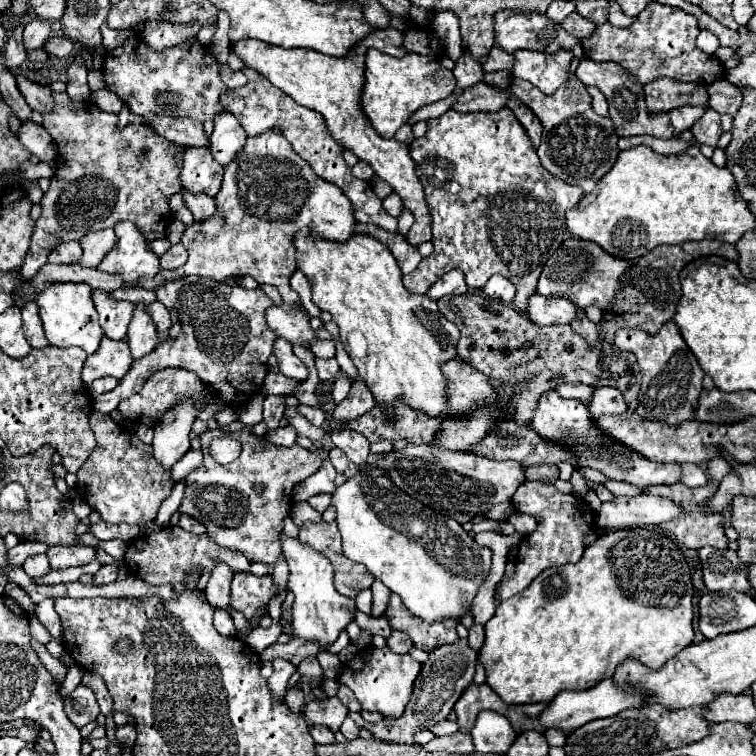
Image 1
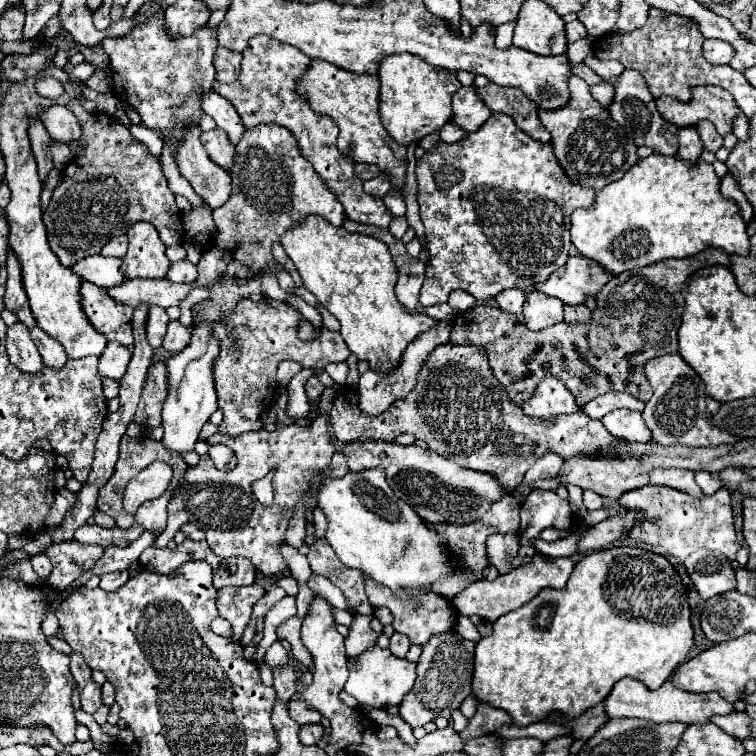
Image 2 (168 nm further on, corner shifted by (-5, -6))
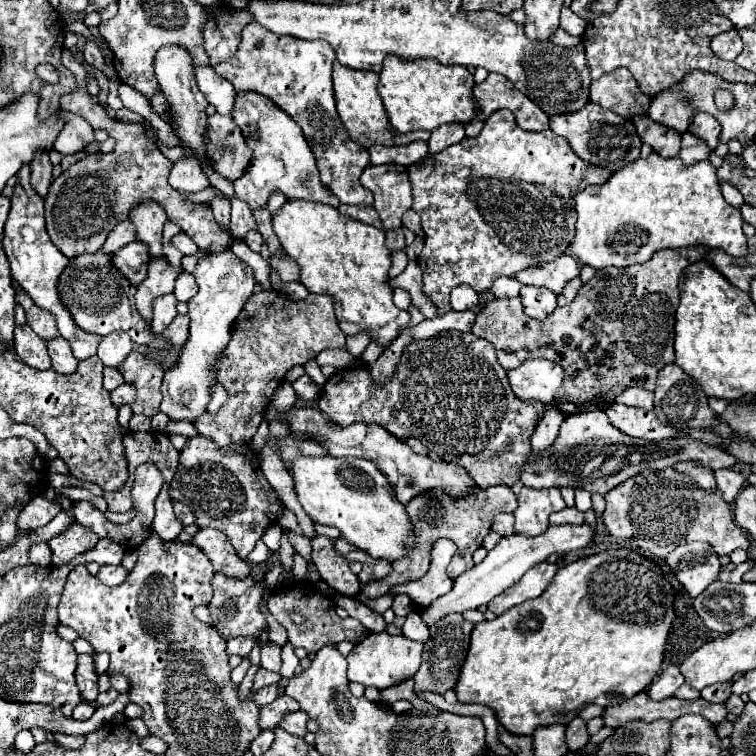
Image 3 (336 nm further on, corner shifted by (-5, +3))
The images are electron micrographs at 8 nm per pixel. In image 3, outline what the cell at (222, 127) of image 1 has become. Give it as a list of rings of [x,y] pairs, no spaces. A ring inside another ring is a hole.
[[[199,66],[195,70],[195,78],[197,78],[197,86],[203,92],[203,96],[207,98],[207,102],[211,106],[215,106],[215,110],[219,114],[231,114],[237,92],[231,86],[231,82],[227,82],[225,78],[217,76],[215,70],[211,66]]]

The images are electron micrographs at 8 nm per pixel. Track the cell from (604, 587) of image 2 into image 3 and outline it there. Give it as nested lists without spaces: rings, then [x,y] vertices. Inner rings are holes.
[[[619,548],[619,550],[605,550],[605,552],[597,552],[597,554],[579,558],[575,562],[559,568],[557,574],[555,574],[555,578],[553,578],[553,582],[551,582],[551,586],[539,598],[527,600],[527,602],[523,602],[523,604],[507,610],[507,612],[503,612],[501,616],[497,616],[491,622],[489,620],[483,620],[483,622],[475,624],[473,634],[471,634],[469,654],[465,658],[465,664],[463,664],[461,674],[459,674],[459,682],[455,686],[457,698],[459,698],[459,702],[475,702],[475,704],[489,706],[497,714],[501,726],[505,730],[513,732],[513,734],[531,734],[537,726],[547,726],[547,724],[567,724],[587,704],[605,706],[609,702],[607,694],[631,698],[631,696],[643,692],[647,688],[647,684],[653,682],[653,678],[659,674],[659,670],[663,666],[667,638],[669,638],[671,626],[675,622],[673,602],[675,602],[675,588],[665,578],[661,566],[657,562],[653,562],[651,558],[647,558],[647,556],[637,554],[635,550]]]

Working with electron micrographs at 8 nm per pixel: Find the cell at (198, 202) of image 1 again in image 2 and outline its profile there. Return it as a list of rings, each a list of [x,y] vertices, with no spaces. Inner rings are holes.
[[[161,5],[161,9],[151,17],[151,21],[133,27],[119,39],[103,39],[101,47],[109,55],[113,95],[117,99],[125,99],[141,115],[145,127],[155,129],[161,135],[167,135],[167,131],[171,131],[171,141],[165,141],[161,155],[163,171],[167,175],[171,191],[175,195],[187,197],[193,207],[199,207],[203,199],[179,173],[179,169],[175,167],[175,159],[171,159],[171,151],[175,151],[175,139],[179,137],[179,131],[175,131],[175,123],[183,123],[187,115],[195,115],[195,119],[201,119],[201,95],[203,91],[213,89],[213,55],[217,47],[217,33],[205,25],[189,37],[169,35],[165,29],[165,9],[167,5]]]

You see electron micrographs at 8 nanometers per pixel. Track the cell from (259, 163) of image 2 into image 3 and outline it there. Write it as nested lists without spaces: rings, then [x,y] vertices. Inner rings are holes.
[[[243,94],[235,100],[233,120],[241,128],[247,146],[253,150],[249,168],[233,182],[235,198],[247,202],[251,210],[265,206],[273,192],[281,192],[287,200],[315,200],[333,208],[339,206],[335,194],[331,194],[331,190],[327,190],[319,180],[315,158],[301,128],[279,106],[267,102],[265,96]]]

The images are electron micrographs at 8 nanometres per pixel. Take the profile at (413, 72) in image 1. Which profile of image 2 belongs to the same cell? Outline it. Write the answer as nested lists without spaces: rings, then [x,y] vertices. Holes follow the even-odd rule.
[[[411,53],[385,57],[379,67],[379,79],[381,79],[379,113],[383,127],[401,145],[409,145],[431,133],[437,133],[451,119],[453,115],[451,97],[461,89],[461,83],[453,71],[435,69]]]

